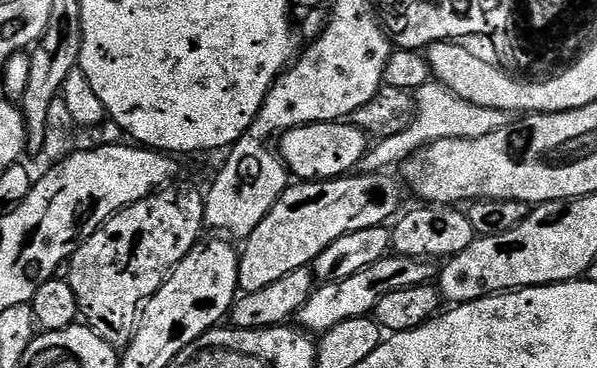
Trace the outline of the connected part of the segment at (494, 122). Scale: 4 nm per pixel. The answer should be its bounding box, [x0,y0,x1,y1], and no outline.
[359,80,507,174]

